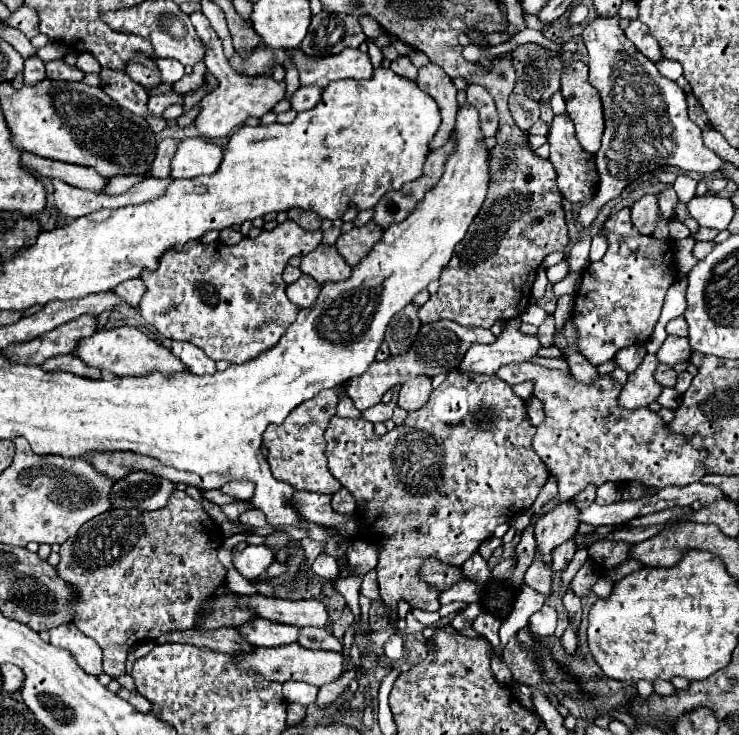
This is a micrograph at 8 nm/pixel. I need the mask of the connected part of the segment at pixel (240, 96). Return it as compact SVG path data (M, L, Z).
M195 11L189 15L191 23L197 31L197 35L201 37L201 41L207 47L207 57L205 57L205 65L207 69L219 79L219 87L215 91L211 91L203 101L201 101L201 113L195 119L197 131L205 137L227 137L235 127L239 127L241 123L245 123L249 117L263 117L265 113L269 113L283 97L287 91L285 81L275 81L271 75L259 75L259 77L247 77L241 75L237 71L233 71L229 67L229 61L223 55L223 47L221 47L221 39L217 37L217 33L213 31L213 27L209 25L207 17L201 11Z

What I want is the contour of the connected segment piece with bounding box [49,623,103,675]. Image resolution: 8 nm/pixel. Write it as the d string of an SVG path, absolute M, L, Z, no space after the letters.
M73 623L59 625L59 627L51 629L49 635L51 635L51 645L67 649L85 673L89 673L89 675L101 675L103 673L101 647L93 639L83 635Z

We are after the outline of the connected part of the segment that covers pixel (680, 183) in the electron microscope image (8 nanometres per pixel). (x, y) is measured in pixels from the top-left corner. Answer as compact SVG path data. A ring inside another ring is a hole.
M679 175L677 181L673 183L673 189L675 189L675 193L677 193L677 197L679 197L681 203L689 203L693 199L695 187L697 187L697 181L691 179L691 177L687 177L687 175Z

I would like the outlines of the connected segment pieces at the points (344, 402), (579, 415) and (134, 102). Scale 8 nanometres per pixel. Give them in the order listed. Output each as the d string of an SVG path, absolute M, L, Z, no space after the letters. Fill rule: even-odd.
M337 386L336 389L341 391L336 415L339 417L360 418L361 412L354 407L351 399L342 390L344 388L342 386Z
M511 363L501 367L497 375L509 385L531 381L533 397L537 397L545 409L545 419L533 437L533 451L545 463L549 475L557 479L559 493L541 509L539 515L533 517L533 521L547 515L559 501L575 497L587 485L599 487L607 481L637 481L645 487L665 489L671 485L685 487L707 475L707 455L689 447L689 441L681 439L681 435L673 435L655 411L649 407L637 411L625 411L619 407L617 397L623 385L613 381L611 375L601 375L591 385L585 385L575 381L567 371L547 369L535 363Z
M102 68L99 73L101 89L121 107L129 109L135 115L141 115L154 133L159 133L167 127L165 119L159 119L147 111L147 91L145 87L141 87L139 83L135 83L133 79L129 79L129 75L121 73L121 71L111 71L111 69Z

